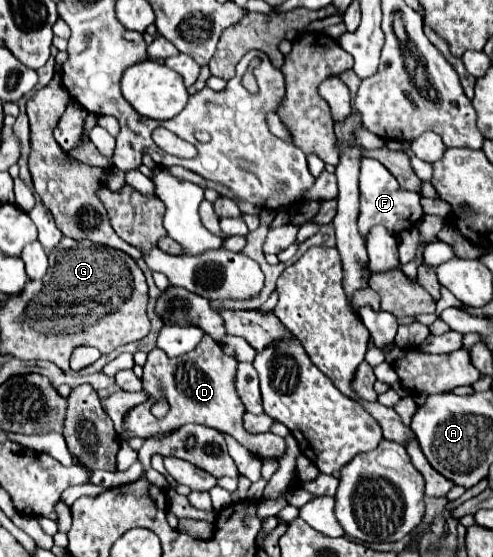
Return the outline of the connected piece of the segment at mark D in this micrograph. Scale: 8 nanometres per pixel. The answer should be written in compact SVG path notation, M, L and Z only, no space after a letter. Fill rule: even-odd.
M205 336L203 342L199 342L199 346L191 354L183 354L181 358L169 358L161 348L153 348L147 356L147 362L143 366L143 378L141 378L143 390L147 392L149 398L129 412L129 422L125 422L125 432L131 436L147 438L151 434L169 432L183 424L195 422L195 424L211 426L221 432L229 432L233 438L237 438L237 442L241 442L251 454L259 458L281 458L285 453L284 438L275 436L273 432L251 434L245 430L243 426L245 406L239 400L235 388L235 376L237 376L237 360L227 356L211 336ZM161 394L167 398L171 410L165 418L155 418L151 414L151 406L161 398Z

